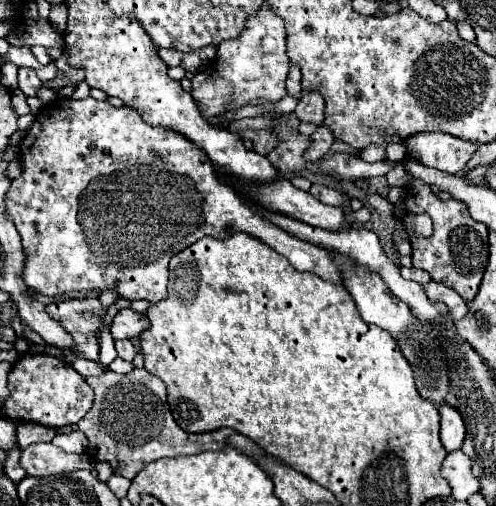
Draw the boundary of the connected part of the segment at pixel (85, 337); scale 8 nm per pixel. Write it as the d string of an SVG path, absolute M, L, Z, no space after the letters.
M97 297L91 299L69 299L63 303L53 303L45 307L47 313L63 323L67 331L71 331L75 339L75 353L59 351L57 347L43 347L35 345L29 351L31 353L49 353L53 357L65 357L65 359L91 359L99 361L99 345L97 345L97 329L101 327L101 317L105 315L105 309L101 307Z

